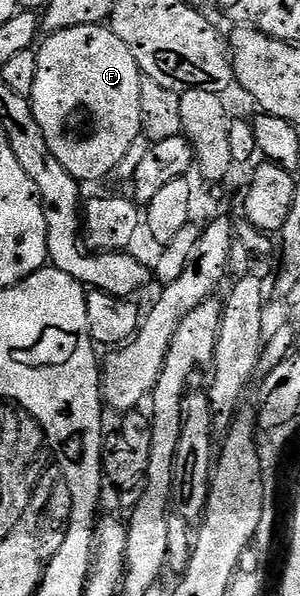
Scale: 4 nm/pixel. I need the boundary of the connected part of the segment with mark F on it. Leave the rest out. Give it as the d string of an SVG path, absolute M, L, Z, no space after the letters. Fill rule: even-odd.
M106 25L101 26L82 26L81 28L69 28L68 30L56 30L46 35L48 38L42 39L41 45L38 47L37 53L37 84L33 86L33 92L29 99L33 108L33 116L37 120L37 124L41 124L41 132L45 136L45 140L49 144L50 151L53 152L55 159L63 165L65 172L69 172L69 176L73 176L81 184L87 182L95 182L98 178L103 178L106 174L111 174L123 161L127 158L127 153L135 146L135 141L141 138L143 134L141 120L141 84L142 77L137 60L133 56L133 52L129 52L129 48L115 35Z

